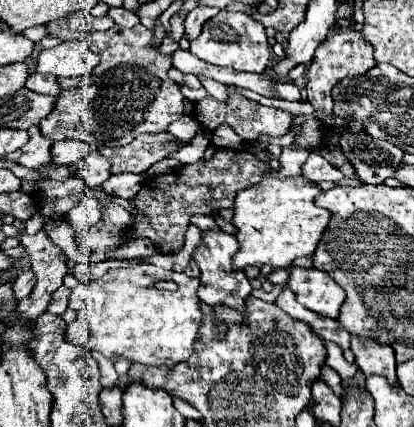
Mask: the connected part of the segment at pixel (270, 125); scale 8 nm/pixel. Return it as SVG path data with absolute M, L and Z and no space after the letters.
M229 86L229 100L227 102L217 102L213 100L211 96L207 96L205 100L201 102L195 102L195 114L199 124L207 126L209 130L215 130L219 124L229 124L243 140L247 142L255 142L255 138L259 134L269 134L269 136L283 136L289 132L291 128L291 122L293 122L293 116L289 112L283 112L283 110L277 110L277 108L267 108L267 106L259 106L257 102L253 100L247 100L243 98L241 94L237 94L233 90L233 86Z

